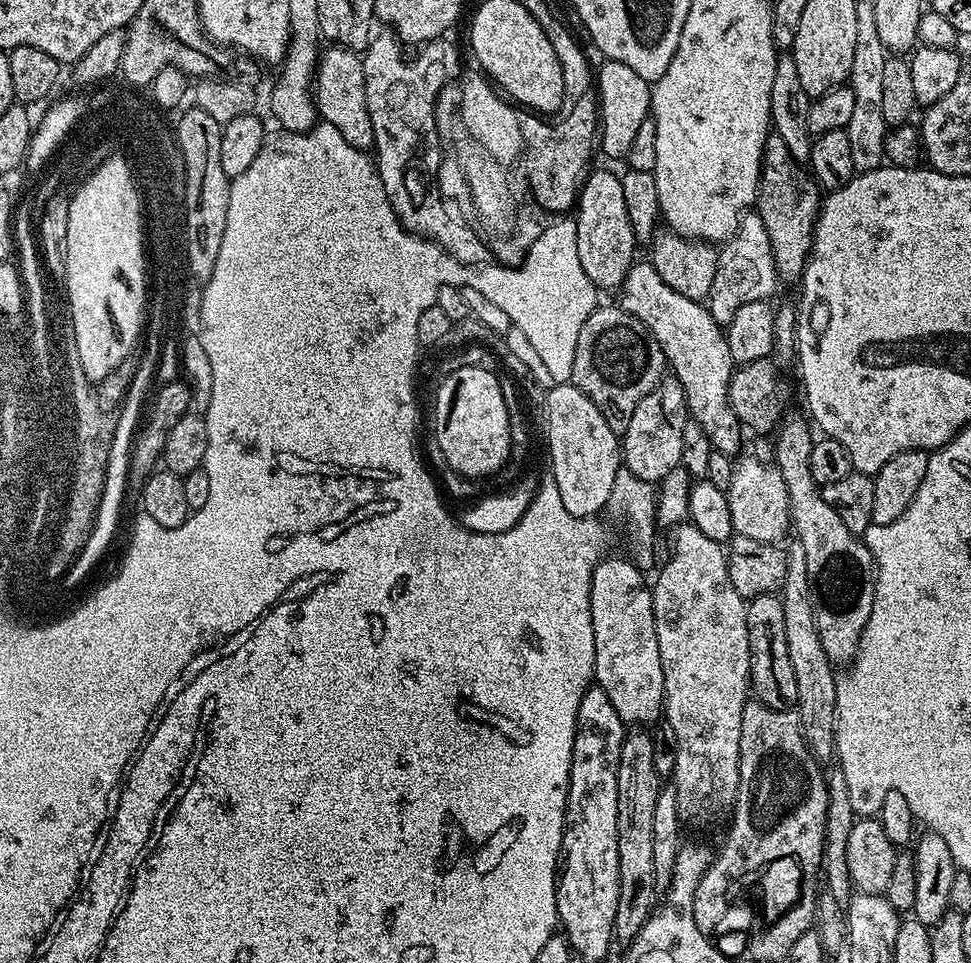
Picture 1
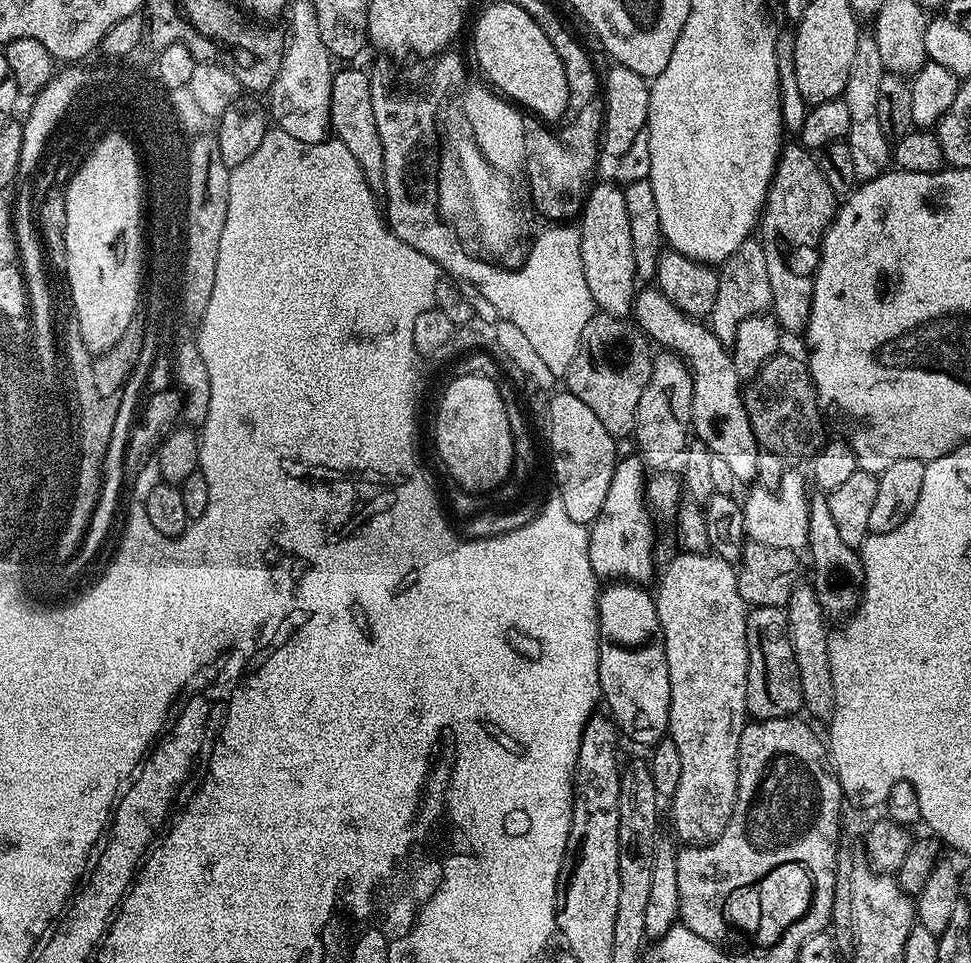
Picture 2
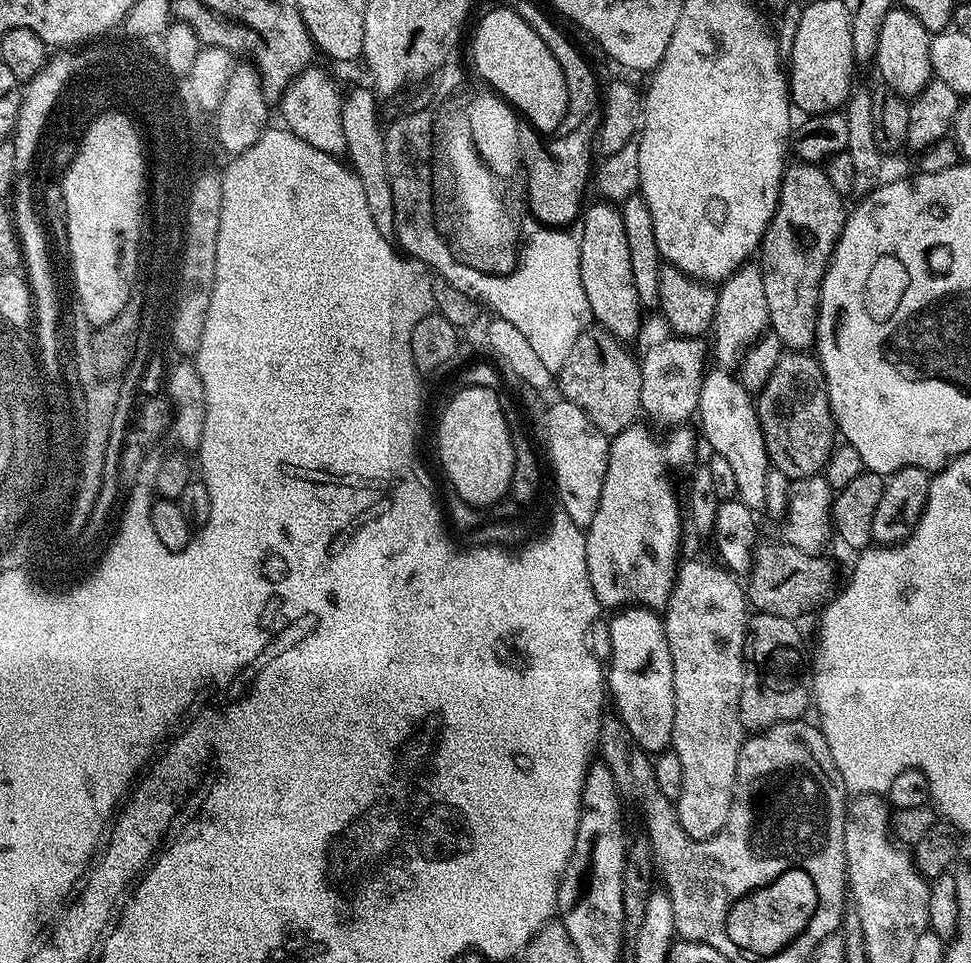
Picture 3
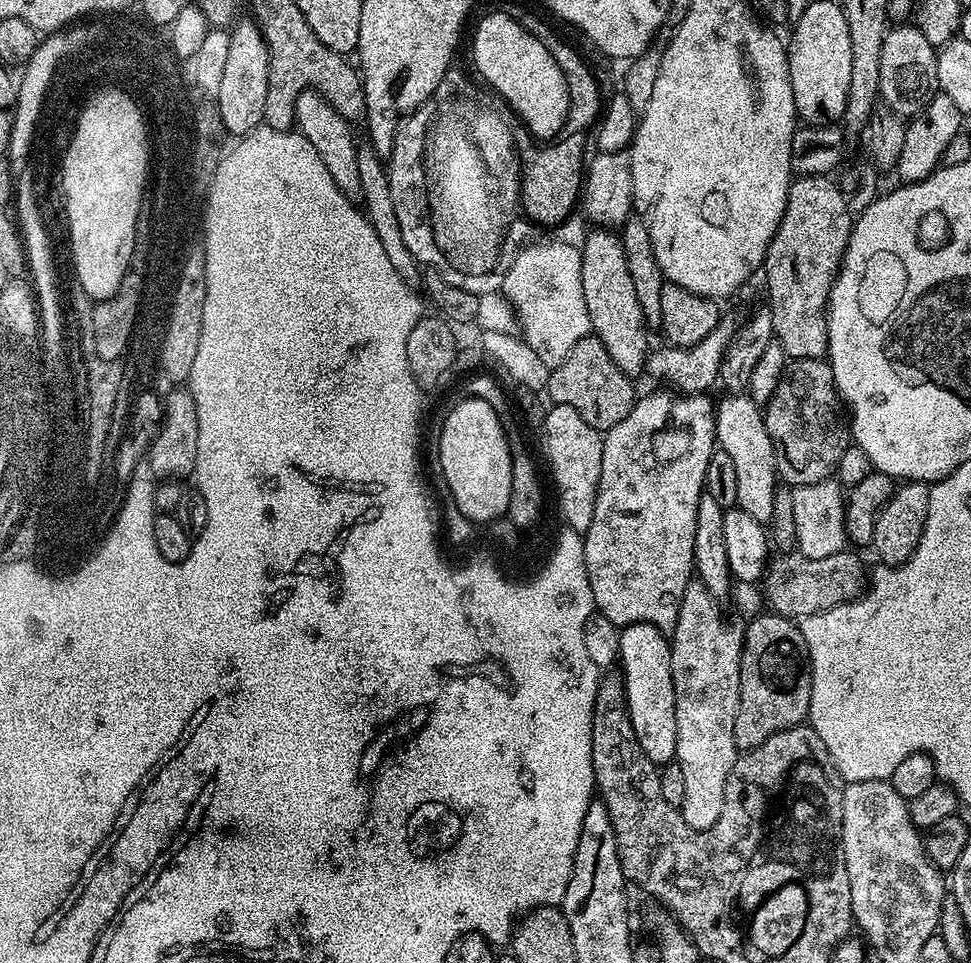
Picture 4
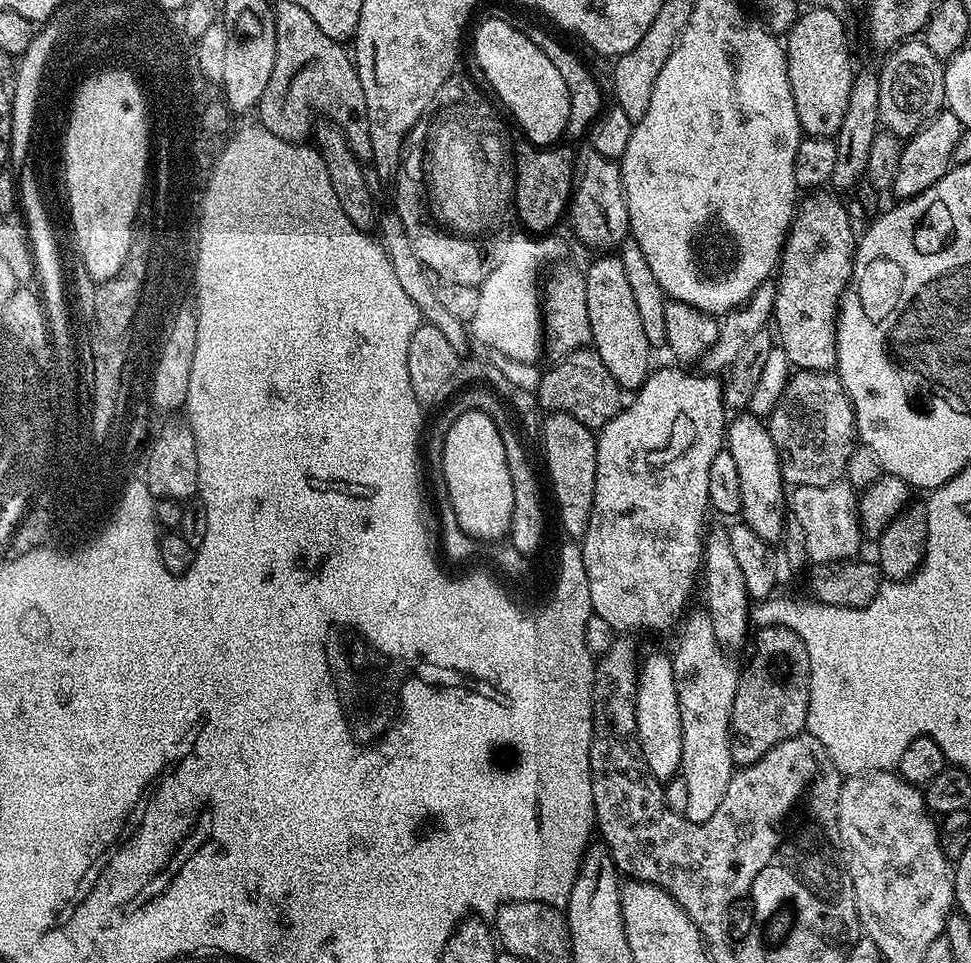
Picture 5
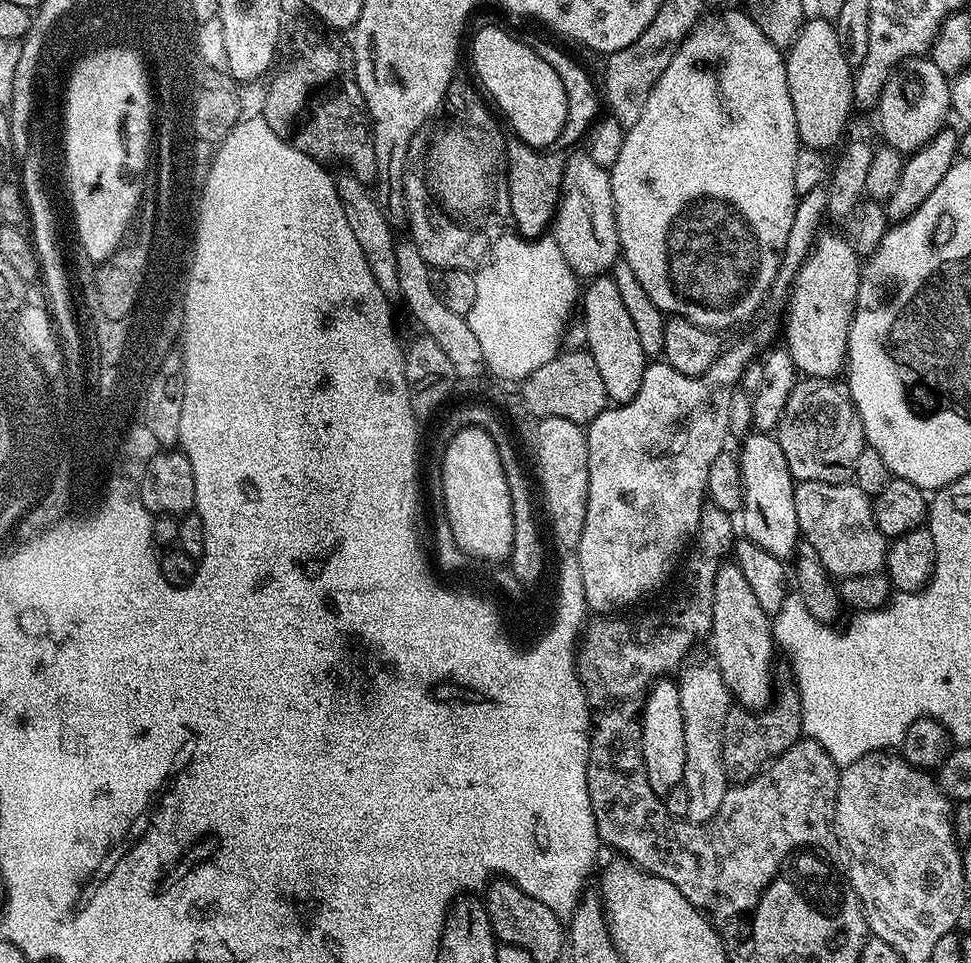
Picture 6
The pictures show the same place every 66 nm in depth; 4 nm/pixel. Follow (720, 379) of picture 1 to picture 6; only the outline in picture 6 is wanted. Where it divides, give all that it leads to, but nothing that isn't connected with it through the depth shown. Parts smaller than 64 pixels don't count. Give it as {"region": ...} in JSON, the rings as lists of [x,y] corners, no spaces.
{"region":[[[756,430],[741,440],[744,441],[738,447],[738,455],[744,483],[744,507],[738,513],[738,520],[744,523],[743,535],[762,546],[762,550],[770,550],[774,558],[791,561],[802,537],[795,509],[797,481],[792,479],[790,466],[786,466],[786,454],[782,454],[782,446],[778,446],[775,435],[766,432]]]}

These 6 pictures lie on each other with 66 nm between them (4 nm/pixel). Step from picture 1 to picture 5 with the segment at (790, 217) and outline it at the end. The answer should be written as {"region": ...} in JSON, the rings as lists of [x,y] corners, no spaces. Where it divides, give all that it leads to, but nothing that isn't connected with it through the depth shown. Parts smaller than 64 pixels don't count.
{"region":[[[812,190],[807,193],[808,196],[799,201],[794,209],[794,219],[792,227],[788,229],[788,236],[784,240],[784,251],[780,253],[778,261],[778,275],[775,277],[776,297],[774,298],[774,310],[772,319],[774,321],[774,336],[778,341],[779,348],[786,354],[786,358],[792,363],[793,369],[806,372],[831,372],[836,366],[836,326],[840,315],[840,300],[847,290],[848,284],[852,281],[852,263],[856,257],[856,245],[858,243],[858,232],[855,232],[854,221],[848,216],[848,204],[840,201],[836,195],[828,190]]]}

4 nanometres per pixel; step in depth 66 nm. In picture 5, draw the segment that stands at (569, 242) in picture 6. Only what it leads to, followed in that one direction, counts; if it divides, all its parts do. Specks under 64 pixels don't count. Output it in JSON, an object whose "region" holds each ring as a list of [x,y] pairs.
{"region":[[[584,146],[574,156],[574,191],[566,212],[567,223],[572,223],[576,236],[588,248],[616,250],[629,235],[628,211],[624,197],[624,183],[620,165],[616,160],[598,154],[592,147]]]}

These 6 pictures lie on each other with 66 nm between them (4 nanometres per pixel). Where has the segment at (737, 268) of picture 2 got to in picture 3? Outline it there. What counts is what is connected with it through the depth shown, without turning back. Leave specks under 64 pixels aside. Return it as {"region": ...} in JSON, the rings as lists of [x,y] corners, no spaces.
{"region":[[[749,262],[729,276],[718,288],[718,310],[710,329],[710,352],[719,367],[739,369],[746,354],[756,341],[769,331],[766,286],[762,286],[762,274],[755,263]]]}

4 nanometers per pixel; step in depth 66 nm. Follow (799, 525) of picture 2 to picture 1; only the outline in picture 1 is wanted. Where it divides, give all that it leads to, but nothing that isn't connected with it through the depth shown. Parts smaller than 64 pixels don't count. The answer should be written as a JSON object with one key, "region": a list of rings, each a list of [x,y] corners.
{"region":[[[751,454],[739,455],[733,461],[730,486],[725,489],[725,492],[727,502],[730,504],[732,529],[737,535],[752,538],[755,541],[766,542],[767,544],[781,543],[787,537],[786,532],[788,531],[789,533],[791,527],[788,495],[786,494],[782,474],[773,465],[764,464]]]}

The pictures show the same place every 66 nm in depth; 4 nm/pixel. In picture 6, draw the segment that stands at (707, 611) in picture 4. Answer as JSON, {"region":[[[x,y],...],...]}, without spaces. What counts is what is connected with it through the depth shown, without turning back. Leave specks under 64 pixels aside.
{"region":[[[711,659],[694,660],[685,663],[678,672],[682,726],[686,730],[686,770],[682,786],[690,798],[687,820],[692,824],[705,824],[718,814],[722,802],[728,799],[730,781],[722,766],[722,726],[734,701],[715,663]]]}

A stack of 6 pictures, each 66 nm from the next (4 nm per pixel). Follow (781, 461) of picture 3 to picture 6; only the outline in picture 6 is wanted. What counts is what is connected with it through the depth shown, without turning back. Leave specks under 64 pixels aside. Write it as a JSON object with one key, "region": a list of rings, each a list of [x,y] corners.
{"region":[[[805,378],[797,382],[786,398],[786,406],[776,423],[774,435],[778,446],[782,446],[782,454],[786,454],[786,466],[790,466],[792,479],[797,482],[821,480],[822,483],[845,483],[852,475],[854,462],[858,462],[858,454],[862,454],[862,450],[866,447],[864,427],[852,402],[852,391],[840,378],[834,380]]]}

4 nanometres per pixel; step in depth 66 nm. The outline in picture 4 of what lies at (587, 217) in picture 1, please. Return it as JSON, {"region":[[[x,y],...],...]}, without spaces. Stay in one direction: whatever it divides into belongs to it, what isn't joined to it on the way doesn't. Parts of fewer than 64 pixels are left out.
{"region":[[[597,227],[585,238],[580,248],[582,290],[585,291],[586,308],[589,311],[591,331],[606,346],[606,354],[614,358],[614,366],[622,374],[633,378],[645,371],[650,355],[648,335],[650,329],[644,323],[642,306],[638,306],[638,294],[626,267],[626,250],[619,235],[607,228]]]}

